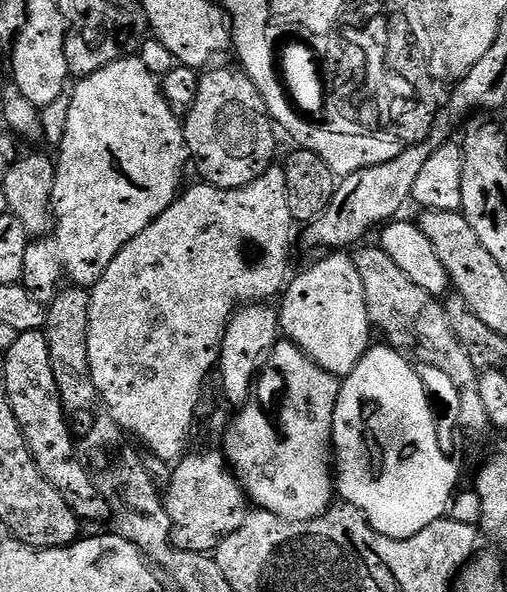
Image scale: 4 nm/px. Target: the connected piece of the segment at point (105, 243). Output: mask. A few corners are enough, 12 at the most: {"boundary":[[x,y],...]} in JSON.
{"boundary":[[122,56],[75,82],[31,297],[91,288],[181,193],[183,127]]}

